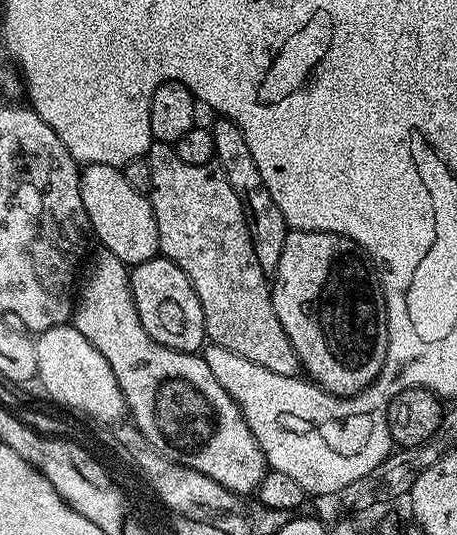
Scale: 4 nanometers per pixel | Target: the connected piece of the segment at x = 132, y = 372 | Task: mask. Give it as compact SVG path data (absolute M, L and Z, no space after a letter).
M100 248L98 252L82 270L77 296L73 301L73 324L81 335L85 335L85 339L89 339L89 343L93 343L93 347L97 347L97 351L101 351L101 355L105 355L127 404L130 424L139 429L151 446L169 460L193 471L201 471L201 475L209 475L209 479L217 479L217 483L229 491L240 495L254 494L269 472L269 466L249 423L243 418L243 412L227 394L225 387L217 383L217 375L209 371L202 356L181 353L151 338L137 315L129 266L108 249Z

